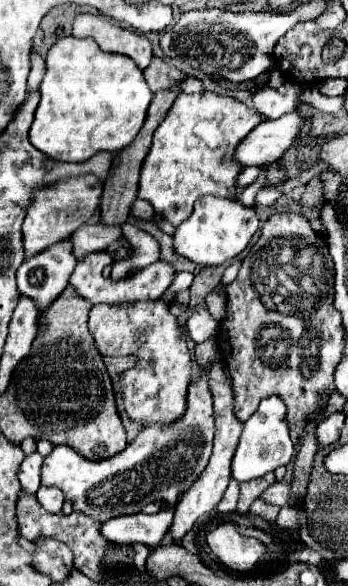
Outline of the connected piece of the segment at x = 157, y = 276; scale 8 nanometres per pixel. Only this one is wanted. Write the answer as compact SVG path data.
M97 251L87 254L85 258L81 258L69 278L69 286L73 290L77 290L77 294L81 298L85 298L87 302L91 304L123 304L125 300L131 300L131 302L137 302L137 300L157 300L161 298L161 294L171 286L173 278L175 278L175 266L165 262L165 260L157 260L155 264L147 266L147 268L141 268L137 270L137 274L133 274L133 278L123 278L119 282L111 282L109 278L103 278L101 272L102 259L112 259L112 256L107 251Z

